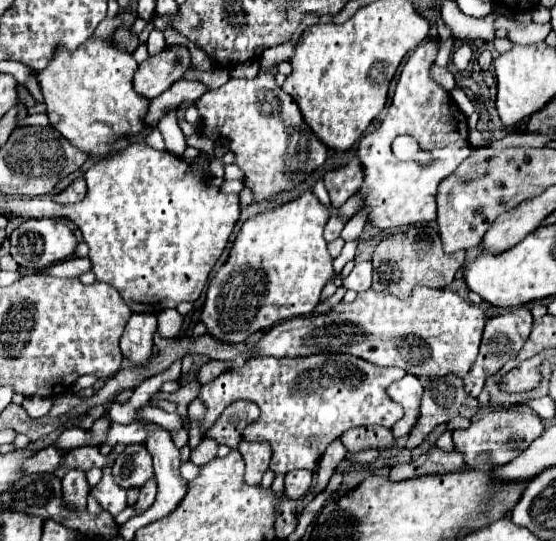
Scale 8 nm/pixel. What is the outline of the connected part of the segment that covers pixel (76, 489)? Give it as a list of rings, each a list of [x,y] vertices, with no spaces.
[[[68,471],[62,479],[62,497],[68,509],[86,509],[88,491],[90,487],[86,483],[86,473],[82,471]]]

